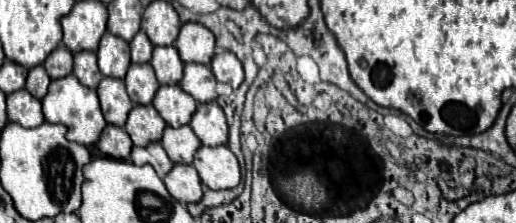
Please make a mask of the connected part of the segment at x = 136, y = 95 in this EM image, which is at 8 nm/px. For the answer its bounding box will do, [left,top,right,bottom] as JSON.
[125,64,159,106]

